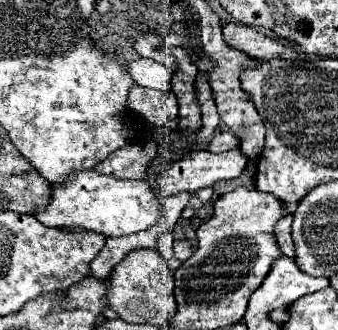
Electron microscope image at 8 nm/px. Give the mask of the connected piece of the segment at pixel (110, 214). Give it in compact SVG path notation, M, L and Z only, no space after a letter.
M79 170L79 172L71 172L63 182L51 184L49 204L41 210L37 208L33 212L33 216L49 228L69 228L71 226L71 228L99 232L103 236L129 236L129 234L149 230L151 226L155 226L163 216L163 204L159 202L159 198L155 196L155 192L147 180L119 180L113 176L97 174L95 170Z

